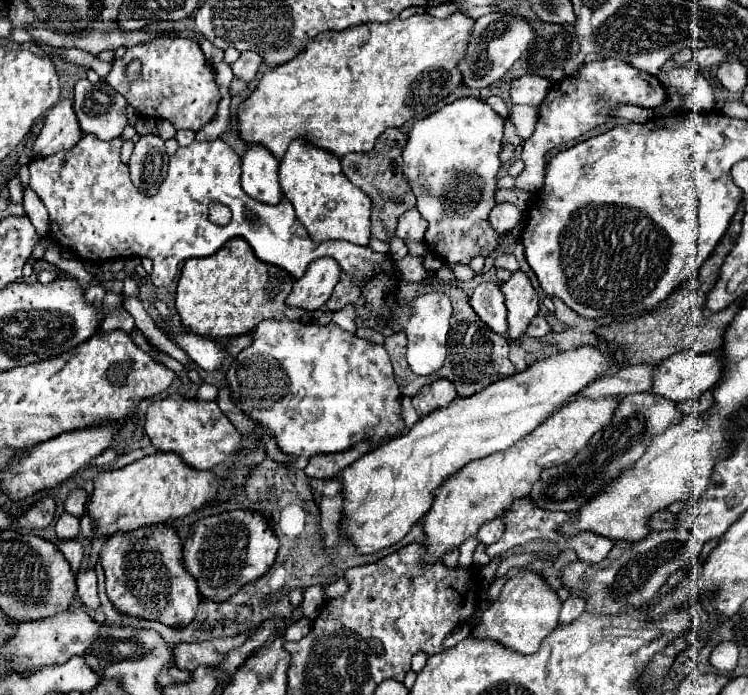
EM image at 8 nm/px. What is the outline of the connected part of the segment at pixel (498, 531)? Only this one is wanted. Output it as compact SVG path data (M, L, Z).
M495 518L495 520L487 522L487 524L483 524L483 528L479 528L479 532L475 536L483 544L493 544L493 542L497 542L501 538L501 534L503 534L503 520Z

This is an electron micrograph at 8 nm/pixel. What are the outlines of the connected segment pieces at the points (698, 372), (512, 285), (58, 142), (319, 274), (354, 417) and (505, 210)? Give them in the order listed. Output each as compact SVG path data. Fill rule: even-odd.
M683 350L683 352L677 352L675 356L671 356L659 364L651 392L659 394L667 400L673 400L673 402L695 400L721 378L721 370L723 370L723 356L721 354L697 354L693 350Z
M517 270L511 274L511 278L501 286L501 292L505 294L505 306L507 306L507 322L509 322L509 338L521 338L525 334L527 324L537 316L539 312L539 296L525 276L525 272Z
M71 100L57 102L45 116L45 124L41 128L39 138L35 140L35 154L49 156L55 152L69 150L81 140L83 132L79 128L79 120L73 110Z
M327 258L315 260L315 264L309 264L307 272L299 280L295 280L293 290L287 296L287 304L305 310L317 310L329 300L337 282L339 282L339 264Z
M263 320L263 324L255 326L251 336L251 346L233 358L225 372L227 386L231 390L231 400L243 414L271 432L283 454L295 458L335 454L365 438L379 442L385 436L397 436L405 430L399 406L401 392L395 384L389 356L381 344L357 338L337 324L319 326L289 320Z
M503 202L503 204L497 204L491 214L489 214L489 224L491 228L495 228L495 232L507 232L507 230L513 230L519 222L521 222L521 210L515 206L515 204L509 204L509 202Z

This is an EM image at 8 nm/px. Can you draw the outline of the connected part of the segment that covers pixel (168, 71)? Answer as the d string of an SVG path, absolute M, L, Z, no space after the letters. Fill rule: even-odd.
M161 36L153 42L137 44L137 48L127 48L125 56L113 62L105 81L119 90L127 104L139 114L149 118L165 118L177 130L187 128L197 132L215 116L217 102L221 100L213 66L203 56L197 40L187 40L181 36ZM133 58L141 60L141 78L137 82L127 82L125 66Z

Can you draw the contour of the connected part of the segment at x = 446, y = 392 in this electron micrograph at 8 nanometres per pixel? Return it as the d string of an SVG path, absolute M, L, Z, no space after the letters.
M435 380L431 382L427 388L423 388L415 398L413 398L413 406L417 410L419 416L425 416L437 408L443 408L447 406L453 398L457 396L453 384L449 380Z

